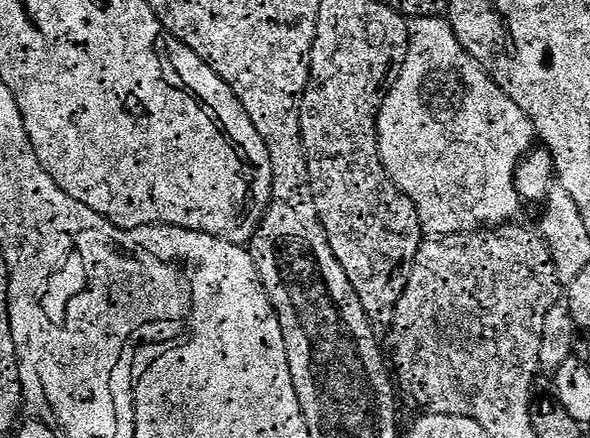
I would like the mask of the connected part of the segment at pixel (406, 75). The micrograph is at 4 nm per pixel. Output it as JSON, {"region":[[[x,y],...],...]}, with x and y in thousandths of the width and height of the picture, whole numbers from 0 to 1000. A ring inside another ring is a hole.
{"region":[[[758,39],[744,41],[700,41],[692,55],[692,116],[685,130],[683,146],[675,155],[668,185],[659,194],[651,235],[644,240],[644,263],[639,267],[641,320],[644,322],[644,363],[651,388],[658,395],[659,416],[666,416],[697,461],[712,461],[705,479],[712,495],[712,514],[719,518],[719,532],[725,539],[751,539],[754,534],[788,534],[798,525],[817,525],[839,521],[866,509],[868,498],[885,473],[885,459],[873,434],[875,381],[886,368],[892,352],[903,340],[910,322],[908,297],[902,290],[902,276],[837,192],[829,174],[810,144],[800,135],[783,110],[783,100],[769,82],[766,59]]]}

